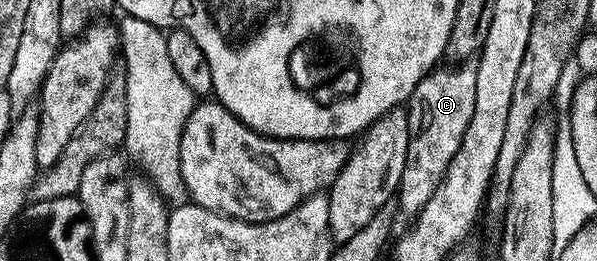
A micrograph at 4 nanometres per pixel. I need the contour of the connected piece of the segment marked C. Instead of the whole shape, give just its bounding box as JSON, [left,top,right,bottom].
[396,60,476,216]

